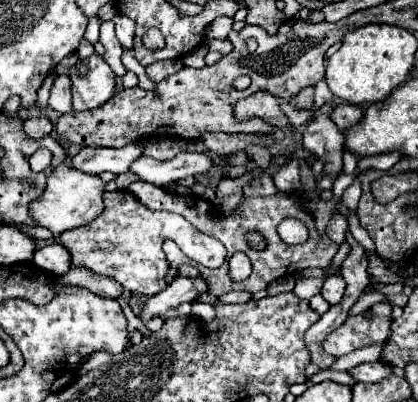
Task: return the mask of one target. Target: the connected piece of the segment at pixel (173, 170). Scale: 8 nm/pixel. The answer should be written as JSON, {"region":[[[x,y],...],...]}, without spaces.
{"region":[[[180,153],[172,161],[154,161],[150,157],[140,157],[132,163],[130,173],[140,177],[146,183],[166,187],[168,183],[176,183],[186,177],[198,177],[212,169],[210,159],[204,153]]]}

